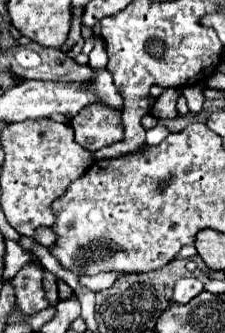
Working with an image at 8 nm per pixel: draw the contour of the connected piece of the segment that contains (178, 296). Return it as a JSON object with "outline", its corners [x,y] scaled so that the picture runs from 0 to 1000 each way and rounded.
{"outline":[[[800,838],[773,862],[773,886],[764,904],[782,910],[836,910],[853,892],[871,892],[889,874],[907,868],[907,856],[880,838]]]}

